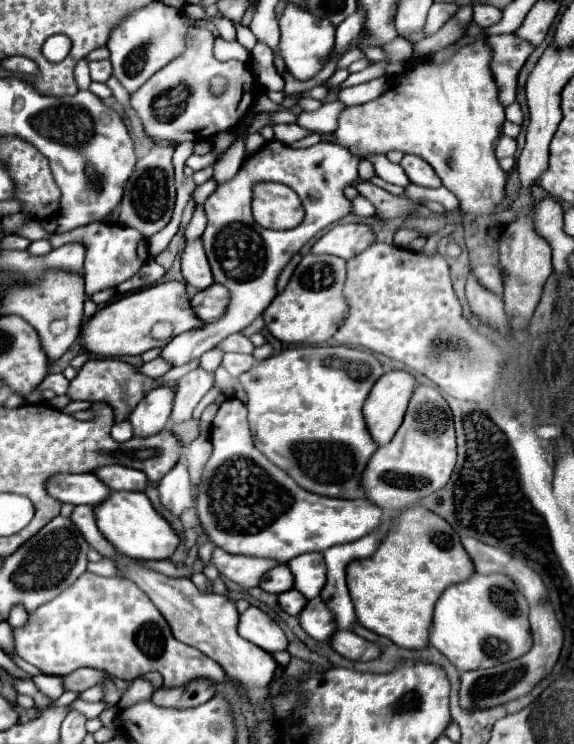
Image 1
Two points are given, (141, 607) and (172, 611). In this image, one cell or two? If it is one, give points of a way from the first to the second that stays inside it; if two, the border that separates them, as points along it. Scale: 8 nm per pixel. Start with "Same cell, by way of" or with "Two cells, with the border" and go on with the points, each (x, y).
Two cells, with the border (127, 578), (141, 589), (161, 612), (161, 615), (163, 615), (171, 628), (173, 637), (177, 641), (198, 649), (206, 655)

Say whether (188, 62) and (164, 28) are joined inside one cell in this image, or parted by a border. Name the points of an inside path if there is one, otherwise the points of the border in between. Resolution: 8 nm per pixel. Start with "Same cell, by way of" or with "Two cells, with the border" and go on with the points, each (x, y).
Two cells, with the border (130, 94), (140, 89), (157, 71), (164, 69), (171, 61), (177, 60), (185, 52), (188, 30), (193, 25), (200, 23)

